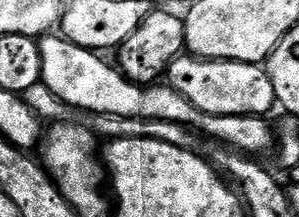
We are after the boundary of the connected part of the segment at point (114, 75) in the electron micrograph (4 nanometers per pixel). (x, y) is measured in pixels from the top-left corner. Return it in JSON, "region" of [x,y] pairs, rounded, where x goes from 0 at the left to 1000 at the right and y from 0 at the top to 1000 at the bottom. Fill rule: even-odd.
{"region":[[[161,157],[140,180],[130,184],[130,226],[137,230],[137,313],[144,323],[144,364],[140,382],[151,396],[164,396],[164,415],[177,415],[177,433],[191,433],[191,452],[204,452],[204,470],[211,479],[224,479],[237,498],[251,502],[254,521],[268,516],[298,516],[304,525],[378,525],[381,535],[401,535],[405,544],[472,544],[475,553],[548,553],[552,562],[565,562],[569,571],[609,571],[615,590],[629,599],[656,599],[652,590],[669,590],[672,604],[686,608],[699,627],[722,627],[726,641],[736,645],[736,668],[756,673],[763,687],[783,691],[803,710],[823,710],[843,728],[880,728],[880,714],[890,700],[916,705],[926,682],[926,608],[913,585],[906,590],[903,548],[873,539],[873,535],[823,535],[819,525],[739,525],[736,535],[702,535],[699,525],[686,525],[672,507],[659,507],[659,488],[645,488],[645,470],[632,470],[619,447],[592,419],[589,406],[562,396],[545,378],[522,378],[502,396],[482,396],[472,387],[448,387],[441,369],[425,364],[421,350],[411,346],[408,332],[398,327],[395,309],[381,290],[371,295],[358,276],[341,276],[334,244],[328,235],[274,221],[271,212],[258,212],[247,203],[241,184],[214,175],[197,157]]]}

